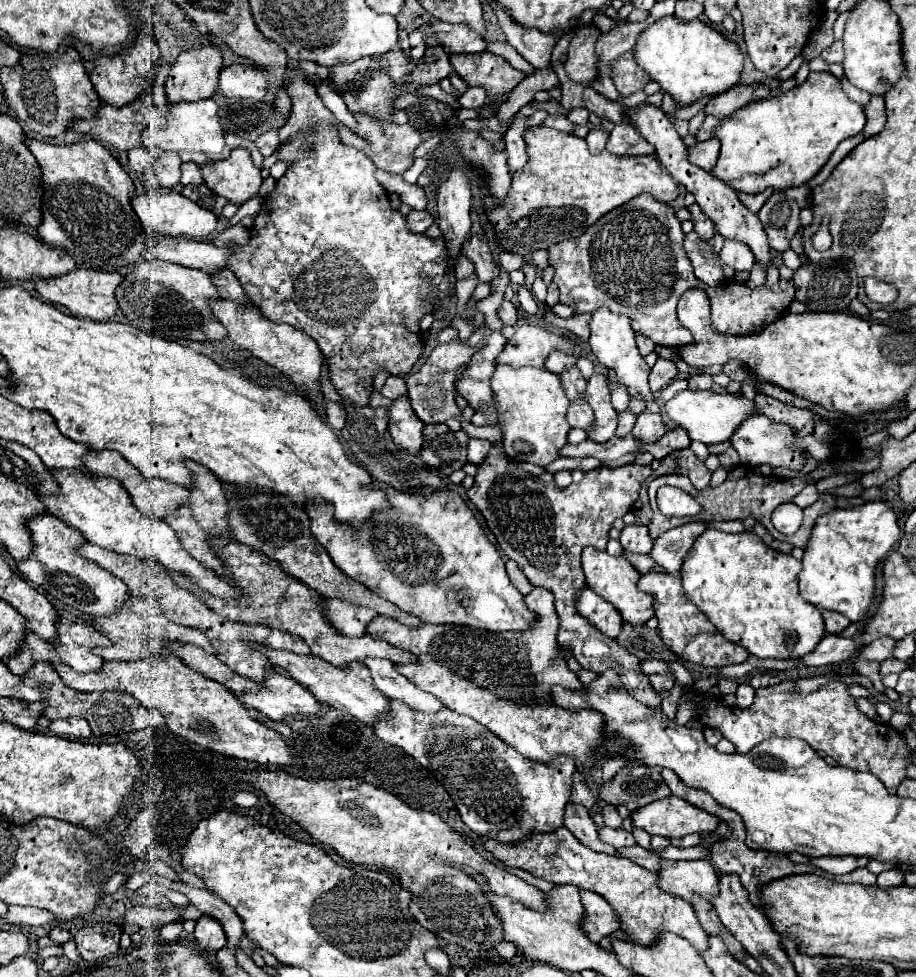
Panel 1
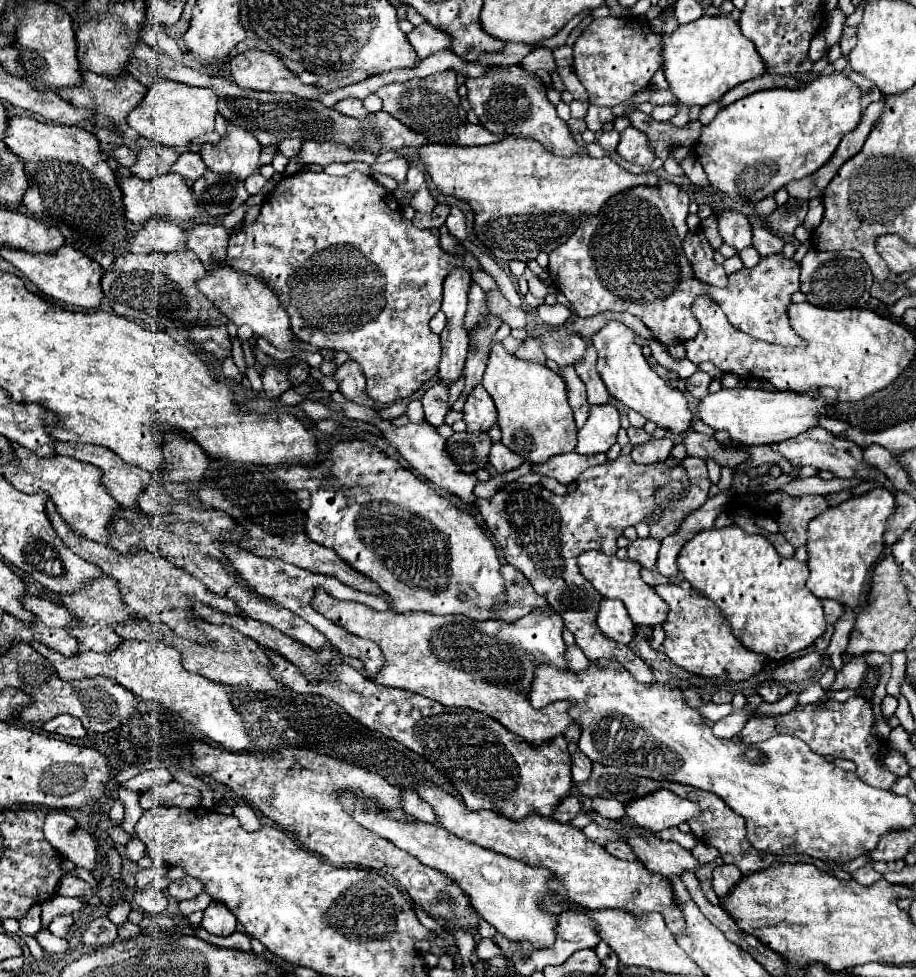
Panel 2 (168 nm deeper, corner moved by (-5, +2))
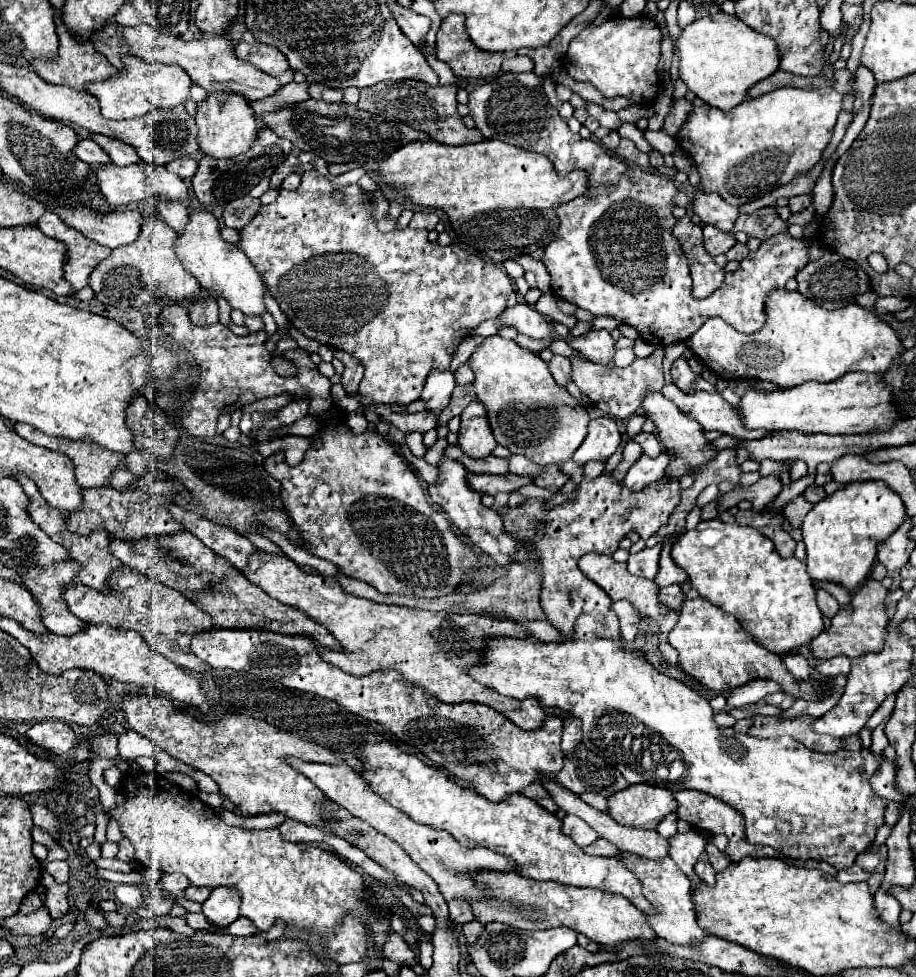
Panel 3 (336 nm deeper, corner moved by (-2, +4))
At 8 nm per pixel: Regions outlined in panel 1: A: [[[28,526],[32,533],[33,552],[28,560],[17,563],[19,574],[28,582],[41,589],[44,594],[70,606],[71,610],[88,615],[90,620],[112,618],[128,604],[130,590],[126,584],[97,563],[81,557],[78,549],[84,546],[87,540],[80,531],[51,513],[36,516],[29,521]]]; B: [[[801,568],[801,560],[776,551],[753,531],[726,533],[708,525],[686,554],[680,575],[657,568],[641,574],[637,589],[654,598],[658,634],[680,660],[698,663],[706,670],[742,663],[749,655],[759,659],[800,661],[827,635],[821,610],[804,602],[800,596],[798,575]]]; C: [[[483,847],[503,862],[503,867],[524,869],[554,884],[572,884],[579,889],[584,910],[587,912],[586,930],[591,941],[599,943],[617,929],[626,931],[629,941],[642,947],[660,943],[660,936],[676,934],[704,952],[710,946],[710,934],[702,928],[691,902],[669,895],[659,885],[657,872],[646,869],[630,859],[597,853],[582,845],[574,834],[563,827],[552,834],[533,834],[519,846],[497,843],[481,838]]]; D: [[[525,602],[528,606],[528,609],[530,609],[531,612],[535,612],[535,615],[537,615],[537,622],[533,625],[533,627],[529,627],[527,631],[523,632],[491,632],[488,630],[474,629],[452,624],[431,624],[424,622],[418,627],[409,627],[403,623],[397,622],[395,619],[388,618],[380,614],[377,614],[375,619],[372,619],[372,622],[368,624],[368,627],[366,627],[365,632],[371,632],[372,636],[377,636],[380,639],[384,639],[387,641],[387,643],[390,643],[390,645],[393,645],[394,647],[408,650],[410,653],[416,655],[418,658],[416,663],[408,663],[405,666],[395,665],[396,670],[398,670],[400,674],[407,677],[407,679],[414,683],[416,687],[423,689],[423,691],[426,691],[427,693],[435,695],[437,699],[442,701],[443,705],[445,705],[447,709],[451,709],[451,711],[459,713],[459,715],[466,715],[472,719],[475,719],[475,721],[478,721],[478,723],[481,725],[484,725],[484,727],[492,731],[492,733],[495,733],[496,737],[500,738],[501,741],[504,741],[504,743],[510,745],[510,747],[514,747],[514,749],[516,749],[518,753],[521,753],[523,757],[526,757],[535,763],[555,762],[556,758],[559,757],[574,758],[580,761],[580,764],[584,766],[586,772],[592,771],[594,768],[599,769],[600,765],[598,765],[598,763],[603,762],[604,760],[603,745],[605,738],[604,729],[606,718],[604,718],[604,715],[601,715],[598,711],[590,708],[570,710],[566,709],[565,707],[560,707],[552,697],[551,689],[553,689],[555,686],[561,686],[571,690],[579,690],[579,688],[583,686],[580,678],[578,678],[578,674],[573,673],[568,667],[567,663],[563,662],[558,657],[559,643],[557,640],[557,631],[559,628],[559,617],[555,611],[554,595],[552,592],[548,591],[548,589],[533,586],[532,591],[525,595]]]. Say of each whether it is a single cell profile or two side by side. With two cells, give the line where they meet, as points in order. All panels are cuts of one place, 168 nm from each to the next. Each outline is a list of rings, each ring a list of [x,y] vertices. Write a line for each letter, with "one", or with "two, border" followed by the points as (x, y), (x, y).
A: one
B: two, border (680, 575), (684, 595), (723, 636), (740, 644), (749, 654)
C: two, border (579, 889), (586, 888), (599, 894), (615, 910), (620, 921), (620, 928)
D: one

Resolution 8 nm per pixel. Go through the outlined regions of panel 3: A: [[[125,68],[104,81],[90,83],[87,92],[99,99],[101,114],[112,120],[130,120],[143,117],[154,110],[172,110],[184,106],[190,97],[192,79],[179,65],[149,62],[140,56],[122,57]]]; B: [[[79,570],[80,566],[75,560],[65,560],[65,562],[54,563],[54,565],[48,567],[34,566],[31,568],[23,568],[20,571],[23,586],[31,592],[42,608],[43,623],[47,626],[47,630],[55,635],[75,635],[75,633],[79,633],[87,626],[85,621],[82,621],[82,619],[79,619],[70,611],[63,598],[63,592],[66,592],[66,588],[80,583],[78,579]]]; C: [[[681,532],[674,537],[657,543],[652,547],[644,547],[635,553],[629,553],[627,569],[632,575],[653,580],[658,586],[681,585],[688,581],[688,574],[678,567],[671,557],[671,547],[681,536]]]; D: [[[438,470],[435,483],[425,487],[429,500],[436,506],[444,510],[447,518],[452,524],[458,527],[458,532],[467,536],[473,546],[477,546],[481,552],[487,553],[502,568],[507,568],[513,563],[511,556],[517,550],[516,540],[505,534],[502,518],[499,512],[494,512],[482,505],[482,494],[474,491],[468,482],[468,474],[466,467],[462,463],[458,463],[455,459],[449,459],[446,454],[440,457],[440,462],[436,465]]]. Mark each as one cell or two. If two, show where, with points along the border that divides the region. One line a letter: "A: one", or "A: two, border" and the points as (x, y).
A: one
B: one
C: two, border (663, 543), (658, 561), (654, 579)
D: one

